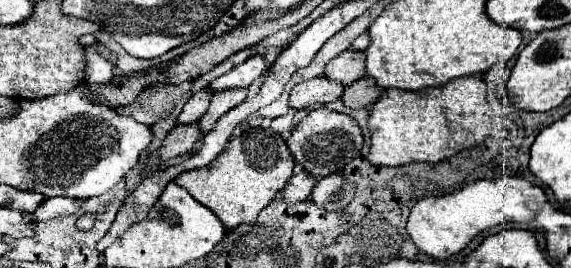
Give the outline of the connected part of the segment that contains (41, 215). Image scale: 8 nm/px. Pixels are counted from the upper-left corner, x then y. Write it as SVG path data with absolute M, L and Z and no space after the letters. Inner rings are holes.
M54 197L54 199L46 199L42 203L42 207L38 207L38 211L34 211L34 215L28 215L28 219L32 219L32 221L46 221L46 219L54 219L54 217L76 213L78 207L80 207L80 199Z

